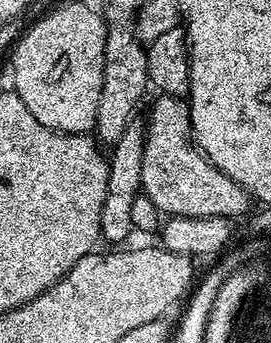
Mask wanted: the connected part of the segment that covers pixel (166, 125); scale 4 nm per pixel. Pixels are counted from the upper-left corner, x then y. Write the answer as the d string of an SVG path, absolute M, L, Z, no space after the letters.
M163 94L155 98L157 100L153 102L146 119L142 192L150 198L158 212L168 218L237 218L242 215L250 203L249 194L238 181L231 180L222 174L222 170L214 167L196 147L192 138L192 119L187 99Z

